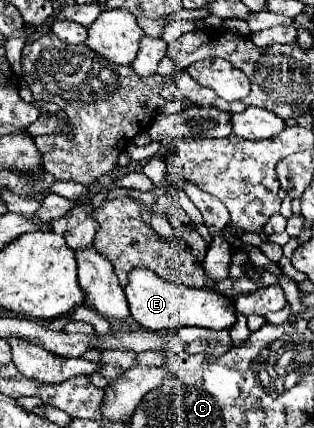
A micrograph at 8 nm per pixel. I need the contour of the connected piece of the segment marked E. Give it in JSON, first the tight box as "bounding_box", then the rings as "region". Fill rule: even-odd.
{"bounding_box":[125,269,235,331],"region":[[[135,269],[129,275],[129,283],[125,287],[127,303],[131,317],[149,331],[175,331],[181,327],[207,327],[207,329],[231,329],[235,323],[233,303],[217,291],[211,289],[195,289],[187,285],[167,283],[159,279],[153,271]]]}

